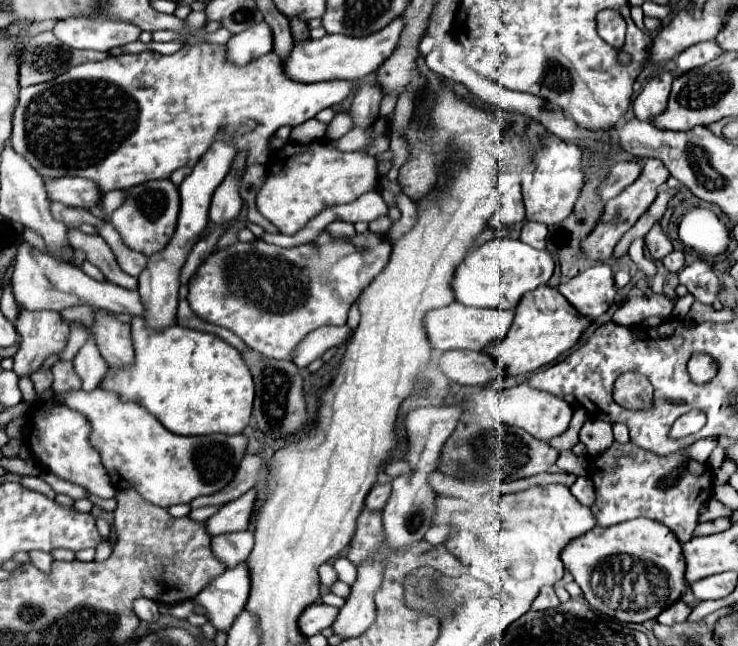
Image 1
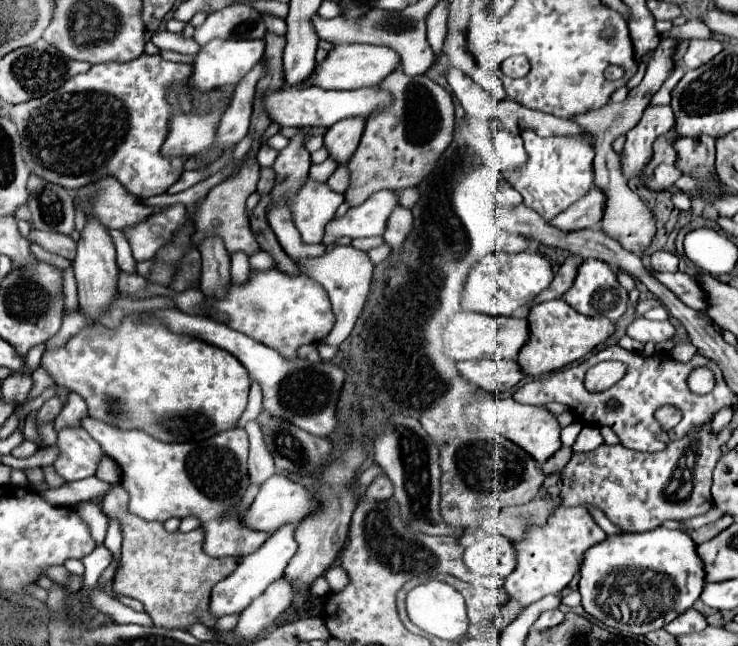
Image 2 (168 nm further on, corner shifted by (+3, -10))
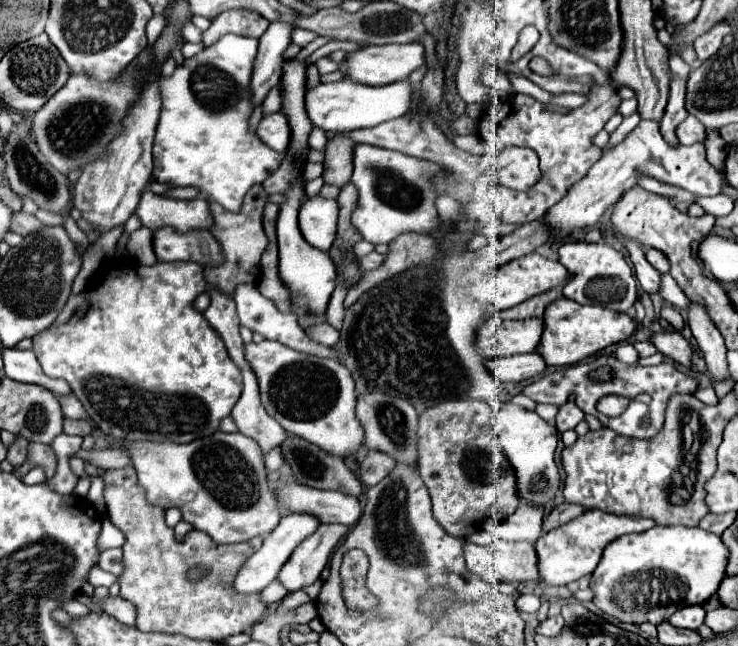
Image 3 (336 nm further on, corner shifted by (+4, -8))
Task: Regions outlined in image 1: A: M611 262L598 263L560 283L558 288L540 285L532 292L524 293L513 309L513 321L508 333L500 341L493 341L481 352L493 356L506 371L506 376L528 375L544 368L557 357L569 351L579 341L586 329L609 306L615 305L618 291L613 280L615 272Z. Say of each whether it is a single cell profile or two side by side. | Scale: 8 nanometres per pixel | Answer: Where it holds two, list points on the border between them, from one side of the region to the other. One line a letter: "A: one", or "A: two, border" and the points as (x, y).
A: two, border (558, 288), (557, 290), (560, 294), (581, 315), (584, 315), (591, 322)

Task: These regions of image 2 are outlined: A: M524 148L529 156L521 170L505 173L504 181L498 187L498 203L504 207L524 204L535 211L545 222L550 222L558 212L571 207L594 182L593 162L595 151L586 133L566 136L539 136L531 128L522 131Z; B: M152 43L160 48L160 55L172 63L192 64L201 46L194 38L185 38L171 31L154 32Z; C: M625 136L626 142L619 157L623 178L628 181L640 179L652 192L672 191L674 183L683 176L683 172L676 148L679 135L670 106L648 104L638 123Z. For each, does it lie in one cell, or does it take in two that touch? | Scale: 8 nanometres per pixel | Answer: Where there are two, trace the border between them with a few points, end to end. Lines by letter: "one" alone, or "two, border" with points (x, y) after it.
A: two, border (507, 181), (521, 195), (523, 203)
B: two, border (160, 50), (164, 48), (194, 55)
C: two, border (673, 125), (660, 134), (652, 143), (653, 154), (645, 167), (642, 180)

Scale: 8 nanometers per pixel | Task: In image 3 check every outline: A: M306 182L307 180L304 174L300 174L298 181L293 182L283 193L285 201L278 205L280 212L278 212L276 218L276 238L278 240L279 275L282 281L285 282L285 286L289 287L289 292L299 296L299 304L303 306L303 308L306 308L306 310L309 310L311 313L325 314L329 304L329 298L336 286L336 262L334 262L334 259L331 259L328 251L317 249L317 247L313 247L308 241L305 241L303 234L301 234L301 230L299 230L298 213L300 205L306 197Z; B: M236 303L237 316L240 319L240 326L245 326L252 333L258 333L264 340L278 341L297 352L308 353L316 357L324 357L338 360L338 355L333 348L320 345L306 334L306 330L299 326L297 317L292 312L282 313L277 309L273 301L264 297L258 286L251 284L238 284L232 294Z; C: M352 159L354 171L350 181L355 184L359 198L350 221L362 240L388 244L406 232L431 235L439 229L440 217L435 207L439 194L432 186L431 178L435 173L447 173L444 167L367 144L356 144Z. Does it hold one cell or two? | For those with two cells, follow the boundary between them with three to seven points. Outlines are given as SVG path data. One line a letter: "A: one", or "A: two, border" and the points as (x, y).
A: one
B: one
C: one

